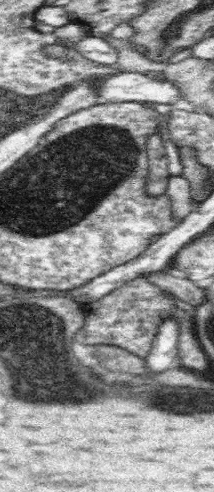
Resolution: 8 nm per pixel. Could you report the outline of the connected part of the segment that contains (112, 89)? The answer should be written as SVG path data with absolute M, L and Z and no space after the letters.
M119 73L103 83L101 95L109 103L141 103L141 105L171 105L173 111L189 111L191 107L181 97L181 91L169 83L143 73Z

